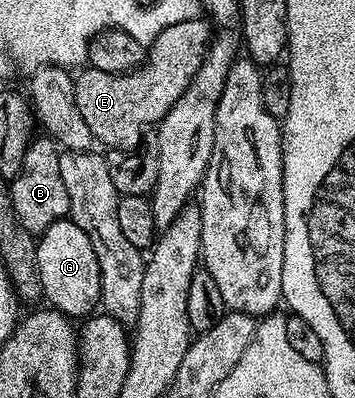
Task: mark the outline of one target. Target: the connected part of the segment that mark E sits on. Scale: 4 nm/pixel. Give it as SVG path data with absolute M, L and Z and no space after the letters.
M195 16L189 21L175 23L163 31L148 46L145 59L136 69L130 69L127 73L112 73L111 71L85 67L74 76L75 107L79 107L79 115L83 115L87 128L90 129L94 142L105 144L106 150L111 149L135 149L141 144L145 128L156 126L171 111L171 107L187 91L187 83L195 79L195 71L205 58L205 52L211 44L211 25L208 20Z

